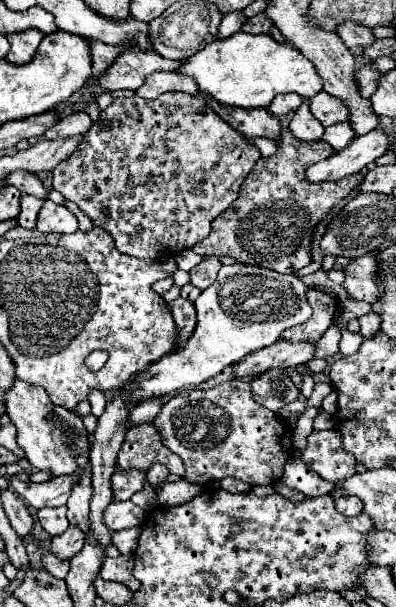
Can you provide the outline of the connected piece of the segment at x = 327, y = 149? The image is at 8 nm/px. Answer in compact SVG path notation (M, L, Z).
M288 128L282 132L278 154L272 158L260 158L248 178L242 184L242 194L232 206L212 222L212 232L200 240L192 250L200 256L234 256L242 264L258 264L282 274L290 274L310 264L310 238L312 228L320 218L334 208L344 196L350 194L362 182L360 174L342 178L338 182L310 184L304 178L304 170L328 158L334 148L324 142L300 142Z

